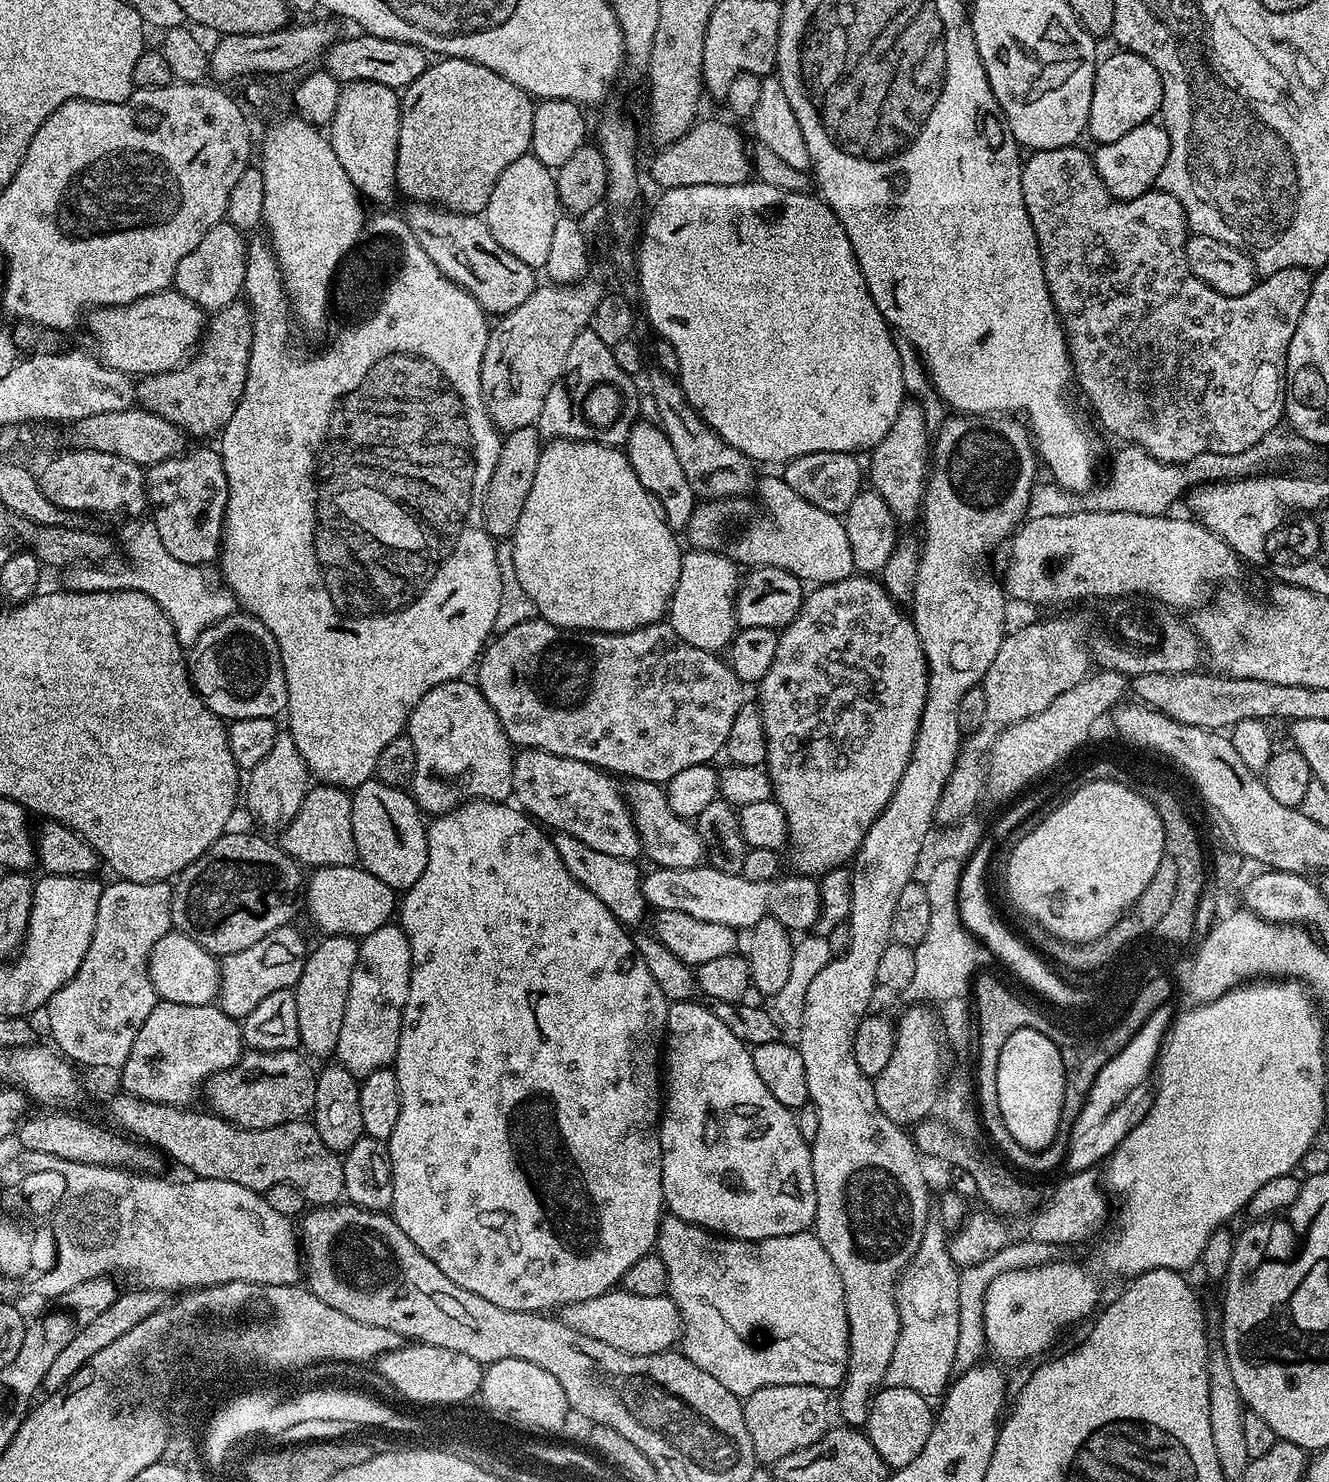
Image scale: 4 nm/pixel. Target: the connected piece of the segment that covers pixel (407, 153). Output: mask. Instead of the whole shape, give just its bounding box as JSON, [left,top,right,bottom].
[399,58,534,216]

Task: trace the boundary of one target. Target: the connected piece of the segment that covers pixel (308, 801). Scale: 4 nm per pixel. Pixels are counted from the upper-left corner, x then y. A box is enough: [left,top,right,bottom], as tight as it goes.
[278,783,357,869]

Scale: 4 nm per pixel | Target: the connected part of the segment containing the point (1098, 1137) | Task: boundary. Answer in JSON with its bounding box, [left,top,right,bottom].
[1066,1003,1174,1173]

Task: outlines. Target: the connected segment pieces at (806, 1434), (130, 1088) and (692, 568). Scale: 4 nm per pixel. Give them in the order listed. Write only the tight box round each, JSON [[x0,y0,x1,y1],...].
[[743,1384,834,1466],[118,1000,246,1106],[666,549,739,653]]

